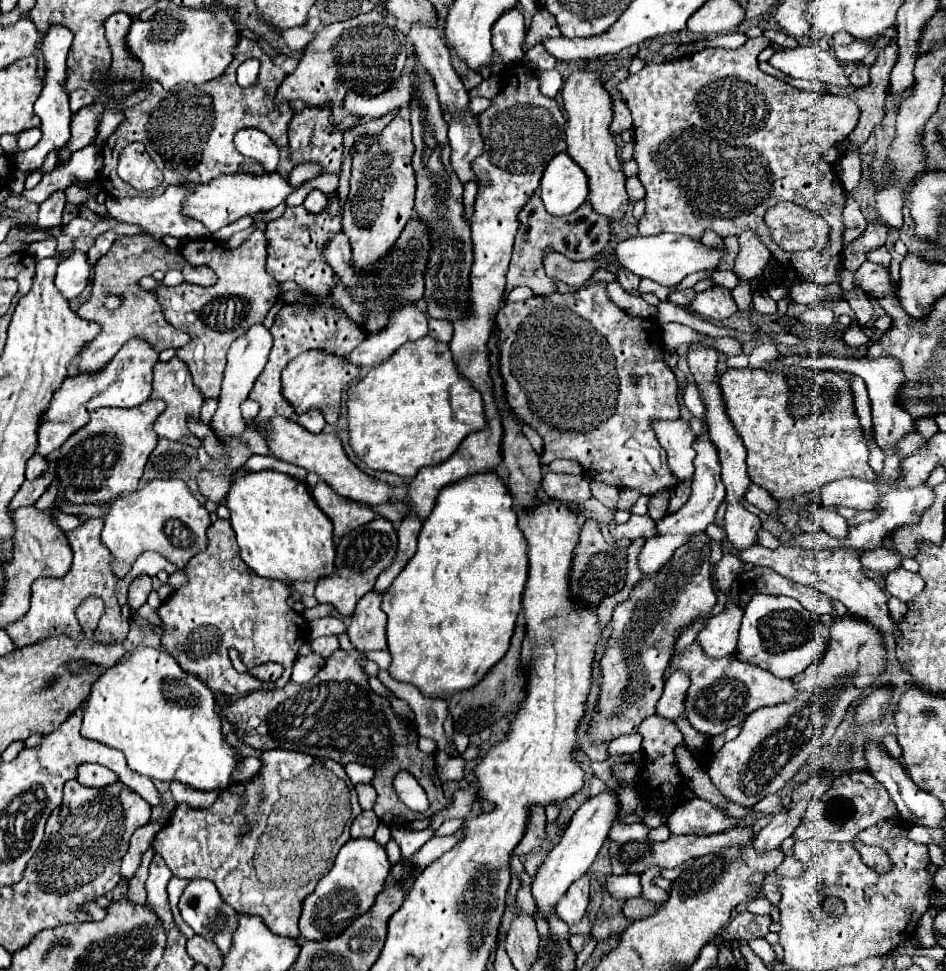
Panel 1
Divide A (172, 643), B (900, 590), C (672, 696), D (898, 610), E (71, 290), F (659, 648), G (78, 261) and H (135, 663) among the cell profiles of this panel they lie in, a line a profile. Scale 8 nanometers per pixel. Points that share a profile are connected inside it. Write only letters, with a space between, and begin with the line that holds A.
A
B
C
D
E G
F
H

